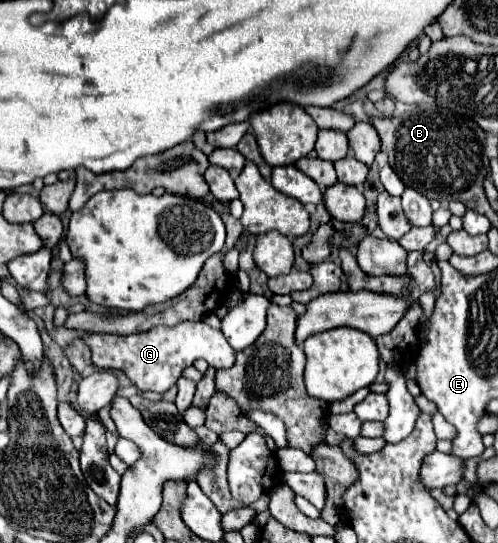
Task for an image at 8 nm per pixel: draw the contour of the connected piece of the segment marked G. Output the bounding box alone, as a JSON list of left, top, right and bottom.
[86,322,236,392]

